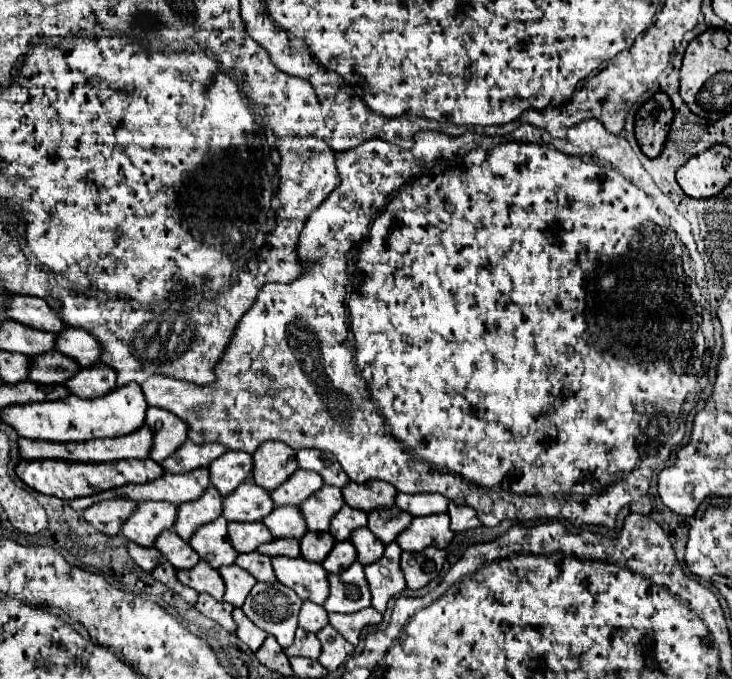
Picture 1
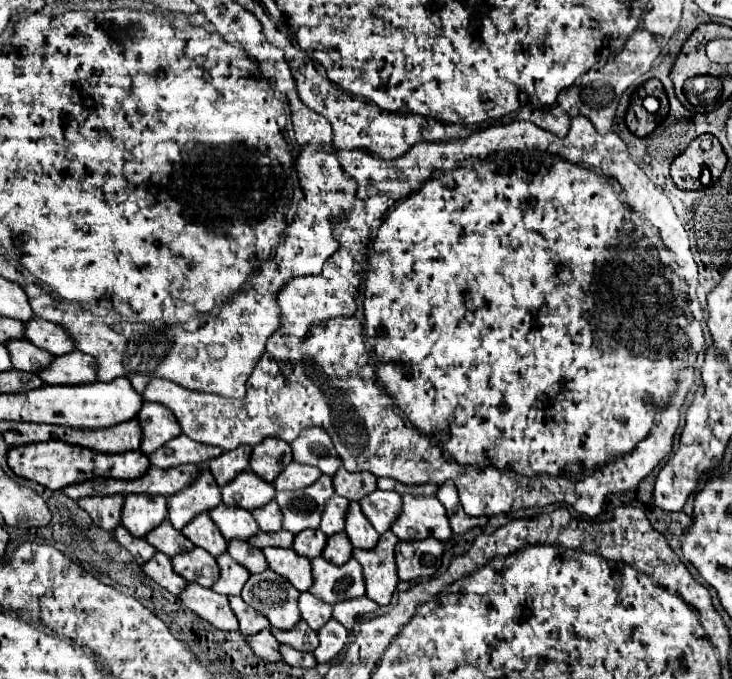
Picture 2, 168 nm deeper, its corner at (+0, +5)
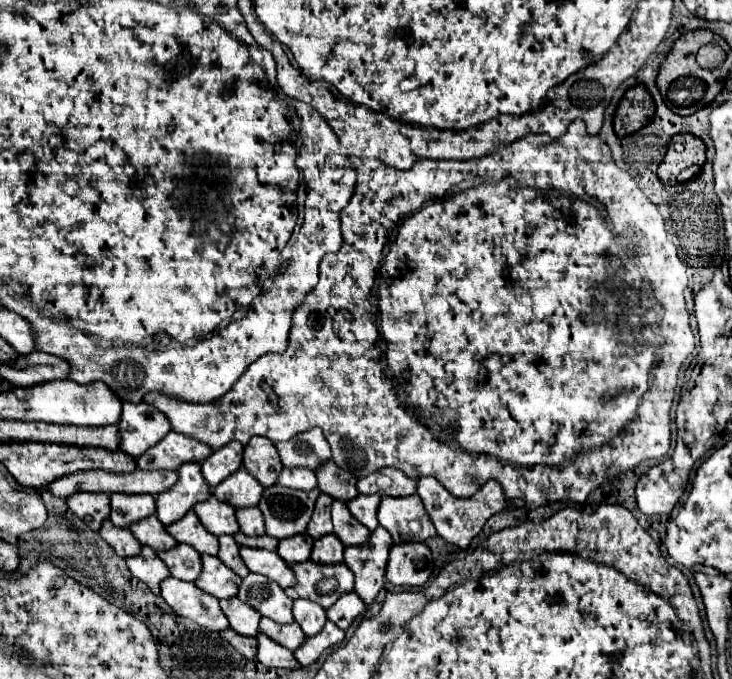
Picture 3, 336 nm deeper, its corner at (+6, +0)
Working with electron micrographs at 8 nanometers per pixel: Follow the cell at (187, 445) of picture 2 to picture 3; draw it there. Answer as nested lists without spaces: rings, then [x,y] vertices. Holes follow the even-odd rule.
[[[171,430],[157,446],[135,458],[135,464],[141,470],[177,470],[185,462],[203,462],[209,454],[207,444]]]

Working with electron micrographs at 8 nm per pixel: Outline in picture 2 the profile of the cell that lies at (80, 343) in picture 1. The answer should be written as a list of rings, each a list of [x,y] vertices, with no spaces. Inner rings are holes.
[[[35,317],[33,321],[25,323],[25,331],[29,333],[29,341],[53,355],[65,355],[75,351],[75,341],[73,337],[65,331],[65,327],[53,323],[53,321],[45,321]]]

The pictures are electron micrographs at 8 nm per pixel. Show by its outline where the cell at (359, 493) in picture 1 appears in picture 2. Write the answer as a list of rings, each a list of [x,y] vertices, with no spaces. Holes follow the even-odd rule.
[[[345,467],[333,475],[335,493],[347,497],[349,501],[361,501],[377,489],[377,477],[373,473],[349,473]]]

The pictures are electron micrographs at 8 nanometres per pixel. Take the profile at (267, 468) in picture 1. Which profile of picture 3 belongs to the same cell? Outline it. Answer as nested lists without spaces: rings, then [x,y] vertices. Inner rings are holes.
[[[263,436],[251,438],[243,452],[243,466],[249,474],[253,474],[261,486],[273,486],[283,470],[281,458],[271,440]]]

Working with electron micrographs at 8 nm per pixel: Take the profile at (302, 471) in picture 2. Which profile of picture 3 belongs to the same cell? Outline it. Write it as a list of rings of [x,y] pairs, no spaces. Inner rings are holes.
[[[283,468],[277,482],[295,490],[313,490],[317,486],[315,472],[309,468]]]

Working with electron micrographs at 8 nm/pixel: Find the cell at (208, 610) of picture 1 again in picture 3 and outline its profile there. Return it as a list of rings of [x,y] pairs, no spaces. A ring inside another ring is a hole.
[[[173,576],[161,582],[163,600],[175,610],[175,614],[197,622],[203,628],[221,632],[227,628],[227,616],[219,608],[219,600],[191,582],[177,580]]]

